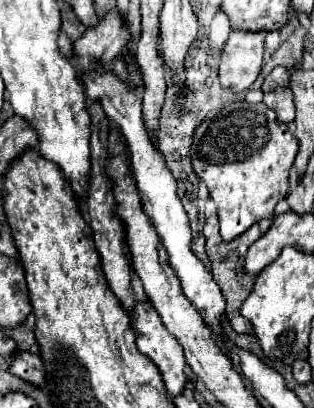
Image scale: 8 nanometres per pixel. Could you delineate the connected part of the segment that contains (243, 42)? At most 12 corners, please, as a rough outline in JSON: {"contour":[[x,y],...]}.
{"contour":[[234,29],[220,57],[222,87],[240,93],[262,69],[266,31]]}

